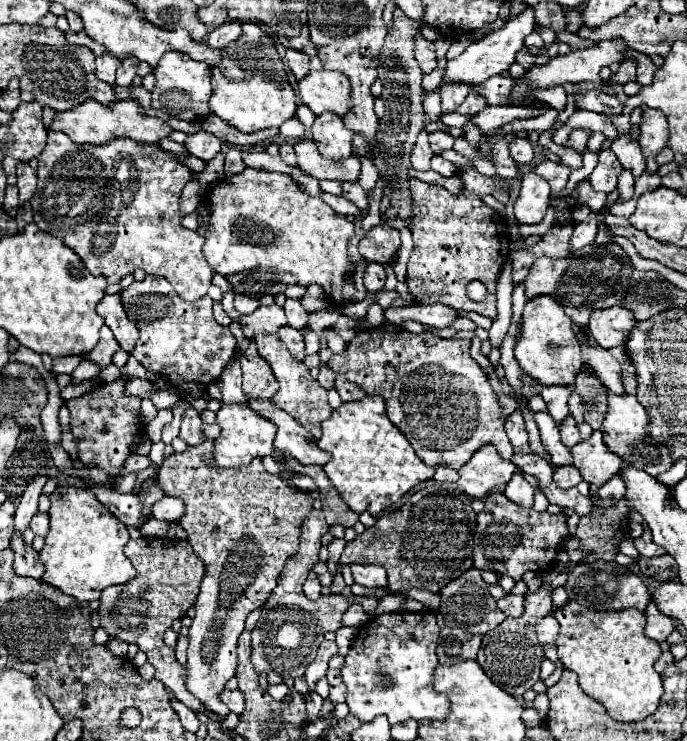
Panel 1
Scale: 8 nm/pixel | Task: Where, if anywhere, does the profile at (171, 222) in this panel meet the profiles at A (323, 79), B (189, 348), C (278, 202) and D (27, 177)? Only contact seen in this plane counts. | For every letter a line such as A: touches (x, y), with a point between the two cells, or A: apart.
A: apart
B: touches (175, 289)
C: touches (202, 250)
D: touches (36, 186)

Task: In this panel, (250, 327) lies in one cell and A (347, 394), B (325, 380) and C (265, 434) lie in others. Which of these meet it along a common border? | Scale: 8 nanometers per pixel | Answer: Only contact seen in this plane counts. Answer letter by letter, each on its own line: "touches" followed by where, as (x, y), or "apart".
A: apart
B: apart
C: apart

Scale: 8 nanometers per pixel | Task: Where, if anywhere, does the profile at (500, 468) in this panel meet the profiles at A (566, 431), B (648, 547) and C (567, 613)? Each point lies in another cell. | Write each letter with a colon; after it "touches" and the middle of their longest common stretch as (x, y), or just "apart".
A: apart
B: apart
C: apart

